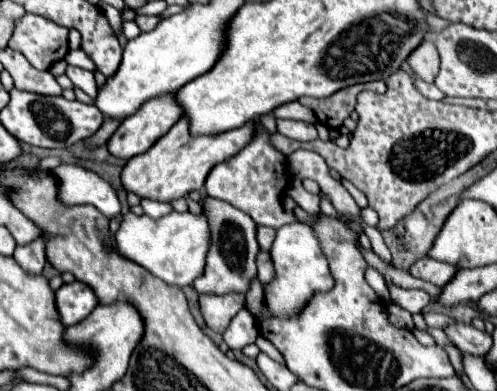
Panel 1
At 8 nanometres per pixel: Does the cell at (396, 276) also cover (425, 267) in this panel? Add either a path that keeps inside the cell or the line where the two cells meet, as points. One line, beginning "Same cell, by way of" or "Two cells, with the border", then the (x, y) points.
Two cells, with the border (408, 271), (418, 279), (443, 287)

